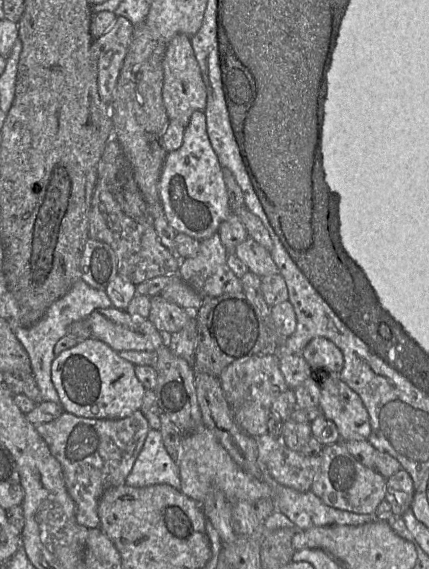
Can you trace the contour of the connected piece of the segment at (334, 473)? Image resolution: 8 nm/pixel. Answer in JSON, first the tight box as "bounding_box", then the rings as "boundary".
{"bounding_box":[310,441,386,514],"boundary":[[[342,441],[323,446],[321,455],[322,464],[310,490],[327,506],[357,514],[374,514],[385,499],[386,478],[357,461]]]}

